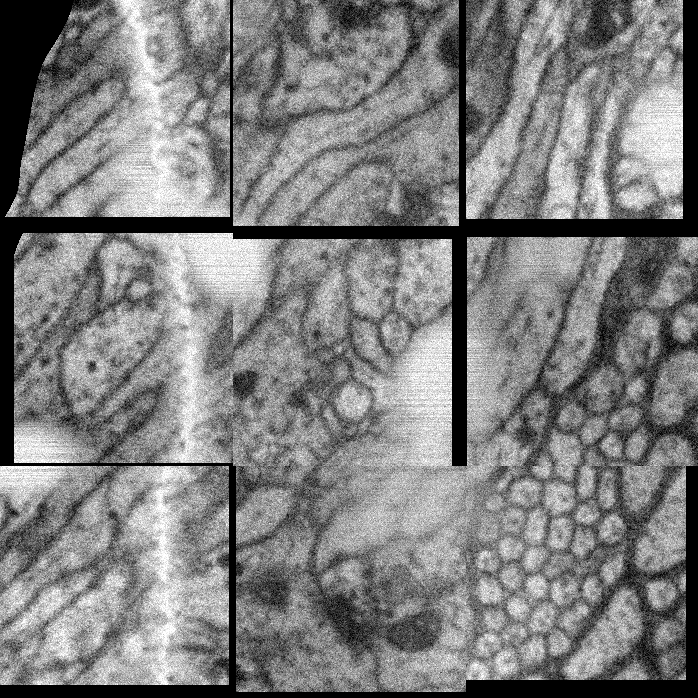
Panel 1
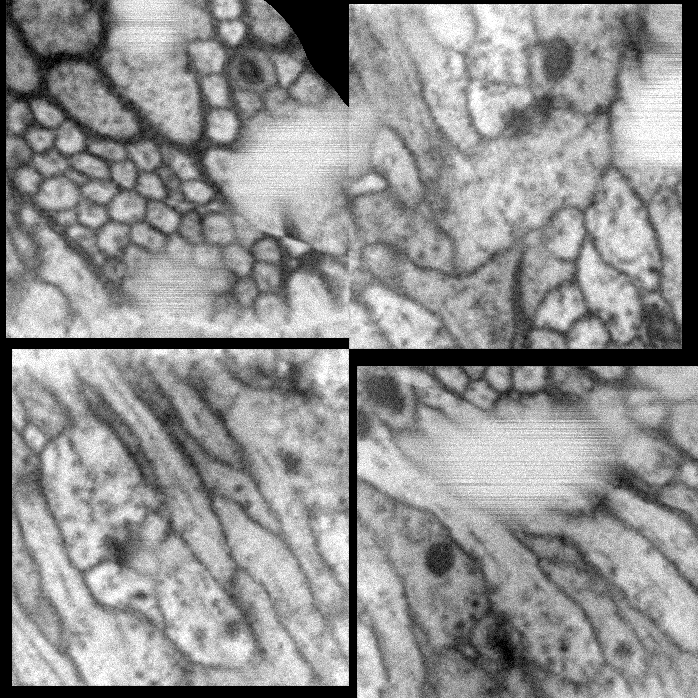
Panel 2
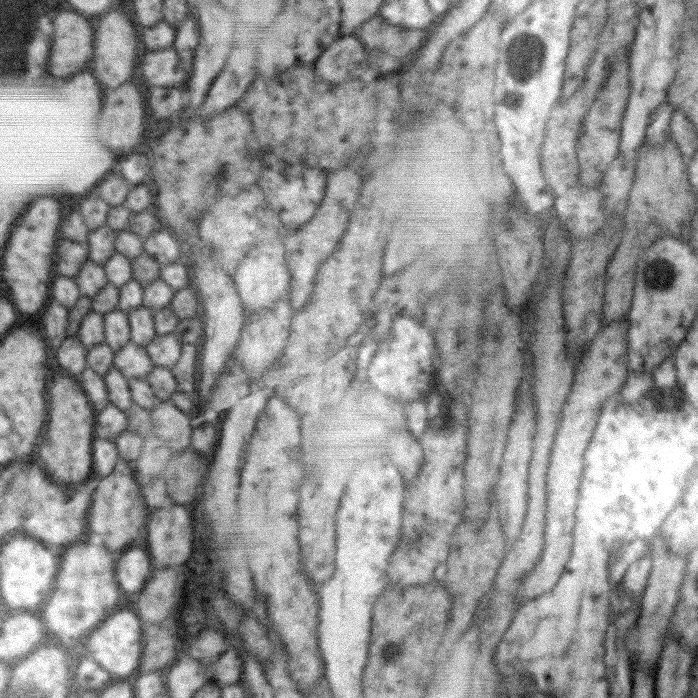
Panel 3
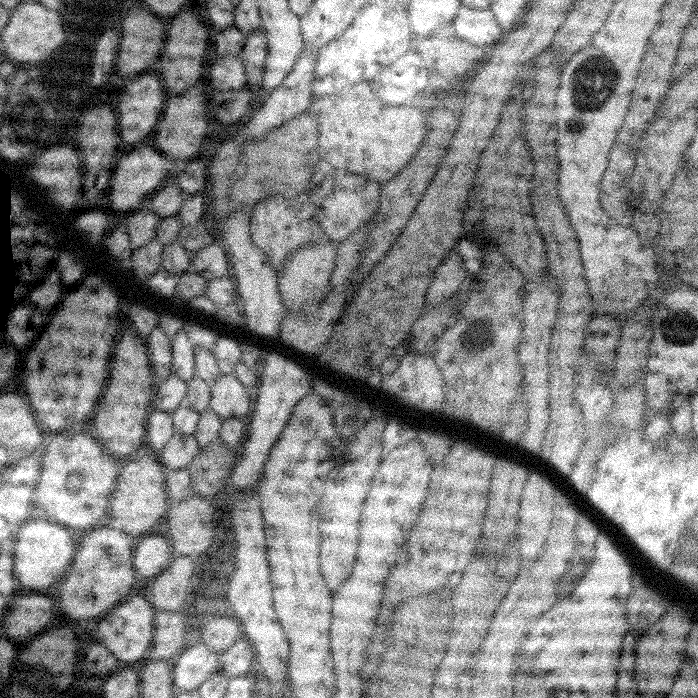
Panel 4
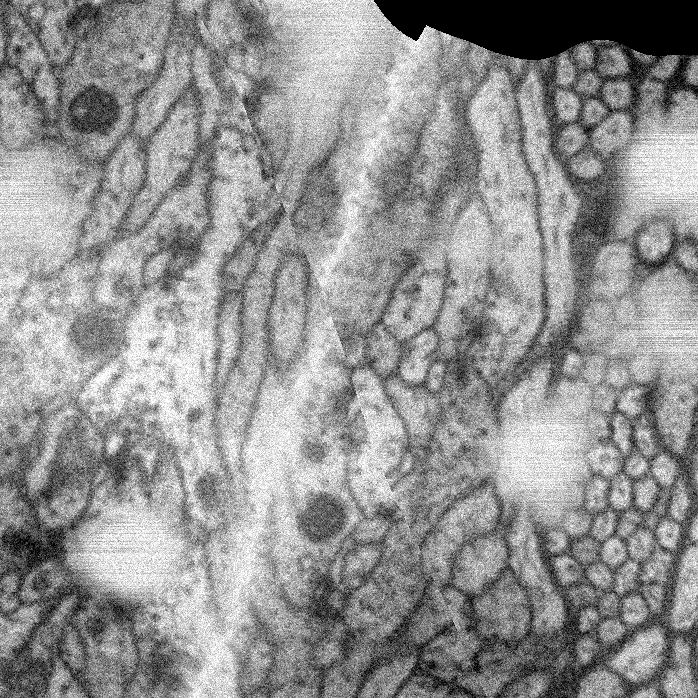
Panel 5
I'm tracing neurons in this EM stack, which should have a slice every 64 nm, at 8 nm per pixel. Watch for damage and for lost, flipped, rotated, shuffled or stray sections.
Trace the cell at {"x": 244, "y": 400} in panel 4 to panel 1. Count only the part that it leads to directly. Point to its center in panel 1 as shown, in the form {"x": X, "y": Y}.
{"x": 567, "y": 451}

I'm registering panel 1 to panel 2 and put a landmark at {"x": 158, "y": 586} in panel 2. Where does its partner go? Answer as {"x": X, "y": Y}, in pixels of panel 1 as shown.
{"x": 117, "y": 310}

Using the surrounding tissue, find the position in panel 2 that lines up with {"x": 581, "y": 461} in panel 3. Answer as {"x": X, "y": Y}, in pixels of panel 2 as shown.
{"x": 139, "y": 448}

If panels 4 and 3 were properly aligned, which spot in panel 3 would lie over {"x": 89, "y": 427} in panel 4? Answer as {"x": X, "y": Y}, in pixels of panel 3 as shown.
{"x": 40, "y": 462}

